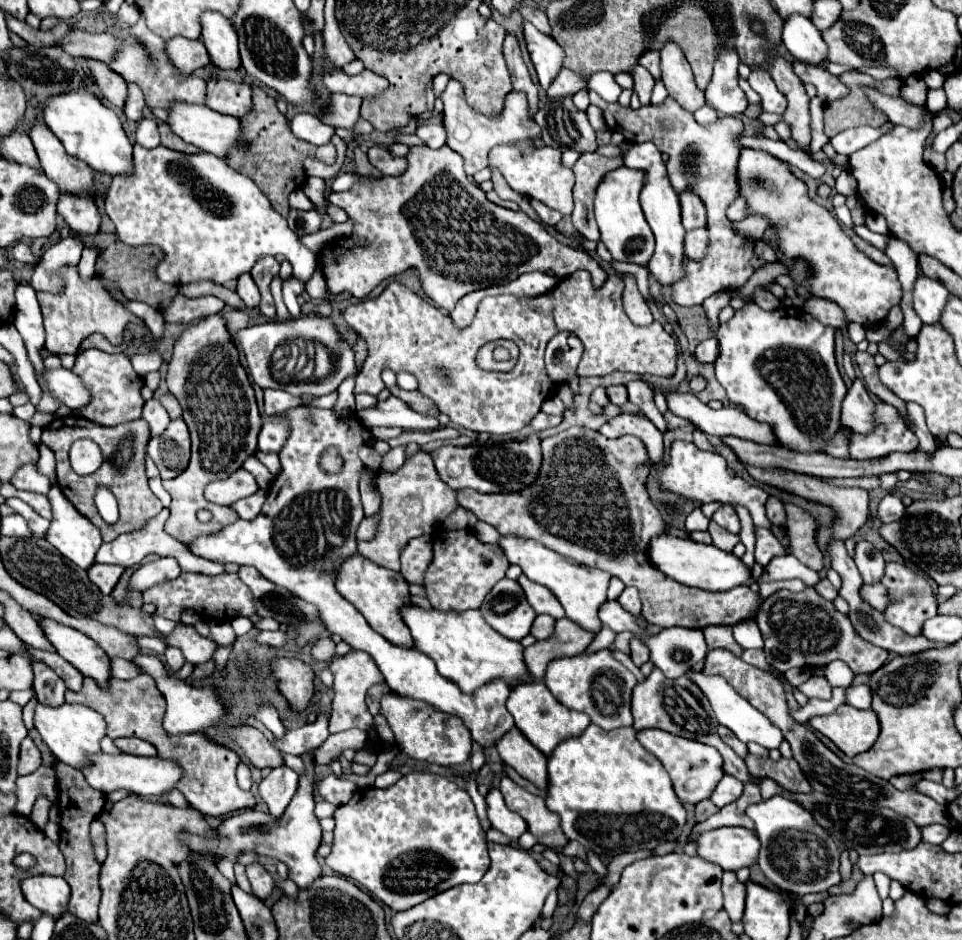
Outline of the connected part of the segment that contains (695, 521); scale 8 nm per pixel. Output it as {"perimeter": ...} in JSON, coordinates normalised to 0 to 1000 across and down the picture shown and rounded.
{"perimeter":[[[721,541],[715,550],[713,550],[713,565],[734,565],[738,554],[732,550],[732,546],[728,546],[728,541]]]}

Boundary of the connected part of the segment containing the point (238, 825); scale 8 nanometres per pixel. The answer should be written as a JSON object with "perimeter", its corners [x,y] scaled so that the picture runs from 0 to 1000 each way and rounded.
{"perimeter":[[[324,799],[314,803],[316,812],[318,812],[318,824],[312,827],[312,837],[310,844],[306,846],[304,854],[299,856],[295,869],[289,873],[279,865],[266,863],[266,861],[256,861],[245,865],[243,869],[235,871],[227,882],[227,895],[222,893],[212,893],[206,888],[198,888],[198,886],[187,886],[189,893],[195,895],[195,899],[200,903],[220,903],[225,905],[229,912],[239,912],[243,907],[254,907],[258,903],[264,903],[268,910],[279,910],[285,912],[289,916],[295,916],[301,924],[301,935],[312,944],[312,946],[320,946],[324,941],[326,935],[331,935],[333,929],[333,918],[328,916],[328,903],[333,899],[333,876],[326,869],[326,848],[324,841],[328,837],[328,827],[326,827],[326,810],[324,810]]]}

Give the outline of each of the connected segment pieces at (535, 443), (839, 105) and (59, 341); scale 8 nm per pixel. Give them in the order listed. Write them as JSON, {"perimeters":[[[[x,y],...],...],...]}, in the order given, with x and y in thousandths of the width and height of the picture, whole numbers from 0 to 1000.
{"perimeters":[[[[555,459],[545,469],[528,469],[528,471],[507,471],[507,473],[486,473],[486,476],[472,476],[459,473],[447,480],[453,501],[457,510],[468,516],[472,522],[478,520],[493,520],[497,524],[528,524],[541,522],[557,510],[557,503],[563,493],[563,478],[559,461]]],[[[884,76],[873,80],[875,88],[879,88],[884,93],[884,101],[873,105],[873,107],[865,107],[857,112],[857,141],[861,146],[871,144],[877,137],[884,135],[894,135],[894,133],[904,133],[904,135],[915,135],[921,131],[919,120],[911,118],[909,112],[900,105],[900,101],[896,99],[894,90],[904,90],[915,95],[921,101],[933,103],[936,101],[936,84],[919,84],[919,86],[911,86],[902,80]]],[[[64,284],[64,297],[67,297],[67,305],[62,312],[46,312],[40,310],[40,322],[44,329],[44,337],[46,337],[46,350],[48,350],[48,371],[54,376],[79,376],[83,365],[96,356],[96,354],[106,354],[110,356],[110,361],[116,367],[125,367],[127,365],[127,354],[131,350],[133,344],[142,344],[151,346],[151,344],[137,335],[131,327],[127,327],[116,312],[108,305],[108,301],[102,295],[96,295],[91,299],[87,299],[81,293],[81,284]]]]}

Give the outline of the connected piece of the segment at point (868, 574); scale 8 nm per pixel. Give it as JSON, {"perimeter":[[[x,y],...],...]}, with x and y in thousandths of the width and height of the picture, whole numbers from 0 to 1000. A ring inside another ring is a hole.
{"perimeter":[[[896,576],[890,580],[890,593],[888,593],[898,620],[915,620],[915,614],[919,614],[919,593],[915,586],[911,586],[902,576]]]}

